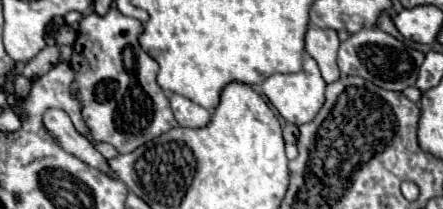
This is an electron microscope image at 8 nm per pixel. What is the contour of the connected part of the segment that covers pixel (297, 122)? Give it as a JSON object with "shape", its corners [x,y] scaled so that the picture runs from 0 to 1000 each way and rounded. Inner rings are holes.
{"shape":[[[700,268],[686,278],[686,325],[673,354],[614,354],[596,402],[591,402],[591,440],[605,469],[605,488],[628,526],[628,545],[664,593],[664,603],[682,603],[700,574],[709,574],[709,555],[718,545],[718,526],[731,498],[731,383],[727,354],[718,344],[718,306],[709,306],[709,287],[700,287]]]}

